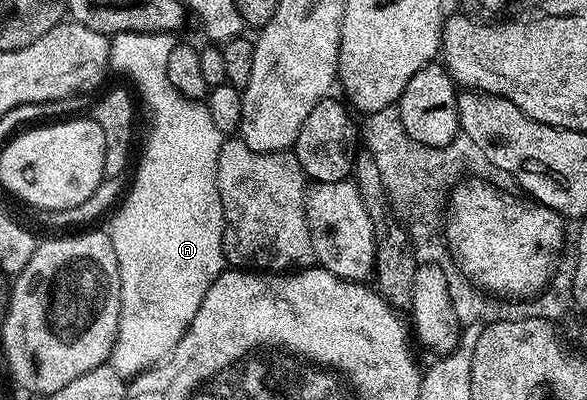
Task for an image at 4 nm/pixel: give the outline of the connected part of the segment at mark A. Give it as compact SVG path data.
M118 33L111 38L108 47L108 64L110 66L111 72L114 74L121 73L124 77L129 77L130 80L136 84L135 92L138 94L140 92L140 97L142 100L148 104L148 109L152 112L152 134L148 137L148 146L144 149L144 158L140 161L140 166L136 169L136 178L132 181L132 190L125 192L123 194L122 200L119 202L118 208L111 214L112 226L106 229L108 238L112 241L112 246L114 247L114 255L118 259L118 271L120 272L120 330L116 336L116 342L112 348L112 355L110 358L110 364L114 367L114 371L118 371L118 375L122 375L125 379L131 379L137 377L140 373L146 372L148 369L152 368L153 365L160 364L169 353L174 351L174 347L181 341L181 339L186 335L186 331L190 327L190 323L194 319L194 315L198 315L198 307L202 307L202 299L206 299L206 291L210 291L210 287L214 283L214 279L219 273L224 272L226 268L226 262L224 259L224 208L222 207L222 199L218 195L218 151L223 147L226 137L225 134L220 133L218 128L214 127L214 122L210 119L210 111L208 110L207 104L201 103L200 101L191 101L189 97L183 97L178 91L174 91L174 87L170 83L170 79L166 75L166 62L170 59L170 51L174 51L174 47L177 45L178 41L173 34L170 33Z

